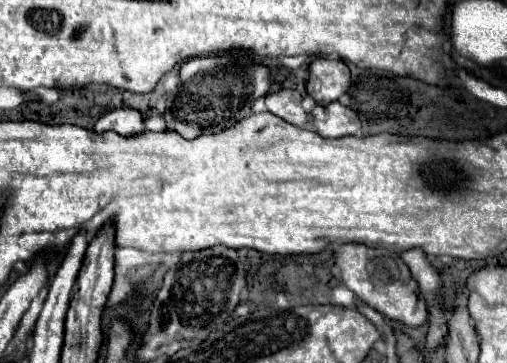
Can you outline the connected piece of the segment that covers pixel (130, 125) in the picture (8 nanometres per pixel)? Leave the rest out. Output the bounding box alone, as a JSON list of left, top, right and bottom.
[94,107,144,135]

